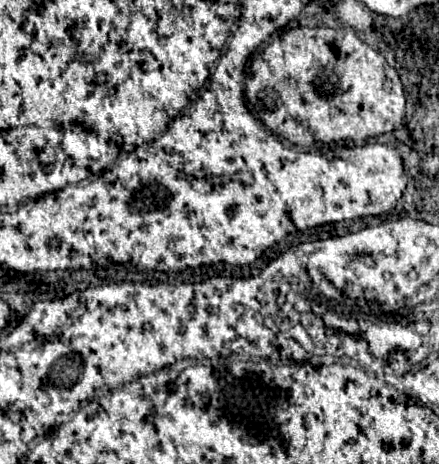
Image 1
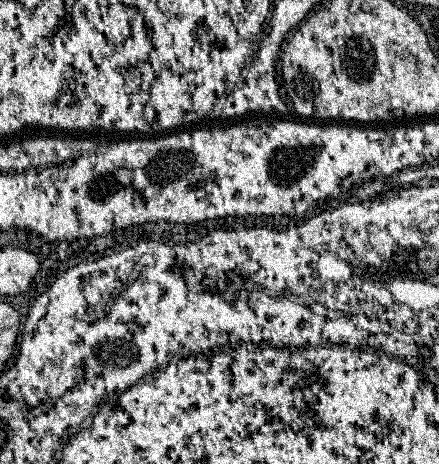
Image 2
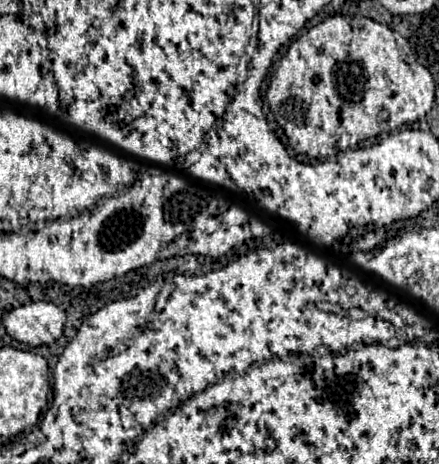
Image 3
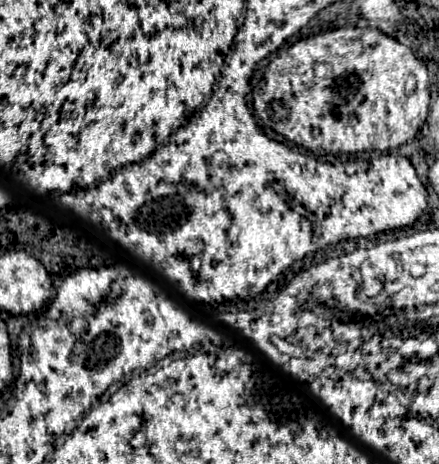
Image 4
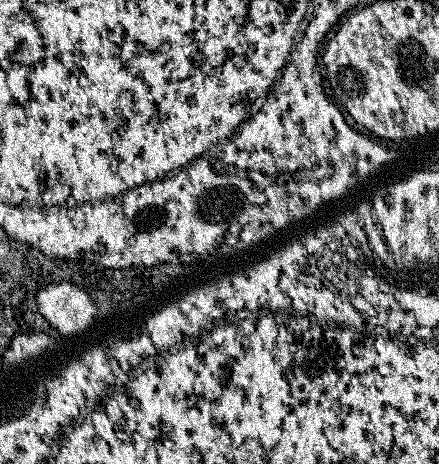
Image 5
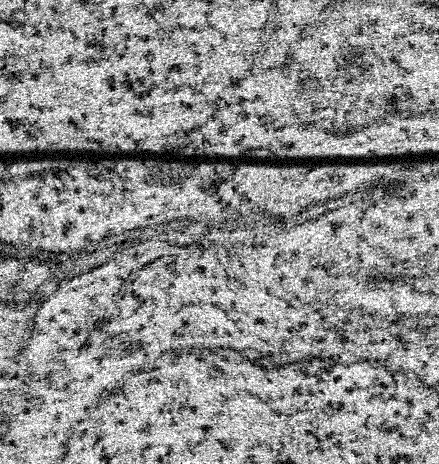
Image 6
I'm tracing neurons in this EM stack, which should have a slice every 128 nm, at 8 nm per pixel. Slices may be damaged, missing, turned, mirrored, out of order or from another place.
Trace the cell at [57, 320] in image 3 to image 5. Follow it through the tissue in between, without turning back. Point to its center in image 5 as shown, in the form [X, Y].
[71, 310]

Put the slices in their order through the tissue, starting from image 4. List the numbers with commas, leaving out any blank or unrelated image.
4, 1, 5, 3, 2, 6

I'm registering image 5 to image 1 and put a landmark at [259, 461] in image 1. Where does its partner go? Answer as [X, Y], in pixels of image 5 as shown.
[319, 424]

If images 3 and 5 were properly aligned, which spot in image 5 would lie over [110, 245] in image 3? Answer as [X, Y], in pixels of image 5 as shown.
[140, 232]

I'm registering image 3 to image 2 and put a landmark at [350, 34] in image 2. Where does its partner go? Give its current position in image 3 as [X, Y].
[338, 48]

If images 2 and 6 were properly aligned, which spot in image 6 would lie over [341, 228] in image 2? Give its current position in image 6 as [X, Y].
[337, 235]

